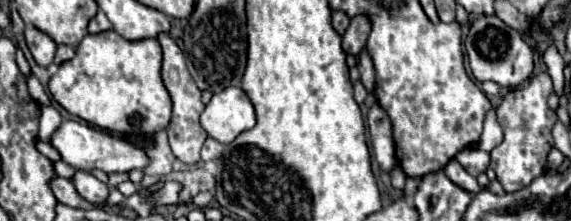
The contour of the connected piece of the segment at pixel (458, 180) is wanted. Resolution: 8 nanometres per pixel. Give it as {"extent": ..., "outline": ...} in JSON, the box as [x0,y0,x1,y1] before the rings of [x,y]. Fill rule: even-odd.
{"extent":[444,159,482,195],"outline":[[[452,159],[452,161],[444,167],[444,173],[446,173],[448,179],[454,181],[458,187],[462,187],[462,189],[466,189],[466,191],[470,191],[470,193],[474,193],[474,195],[482,191],[482,187],[476,183],[476,179],[474,179],[470,173],[466,173],[466,169],[464,169],[456,159]]]}

